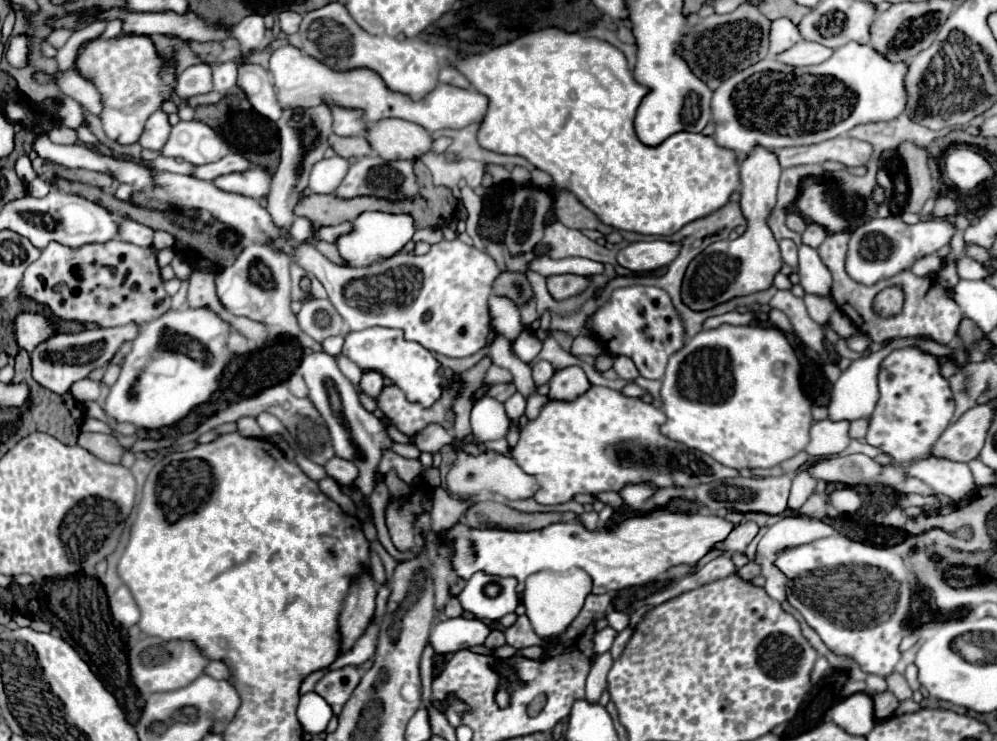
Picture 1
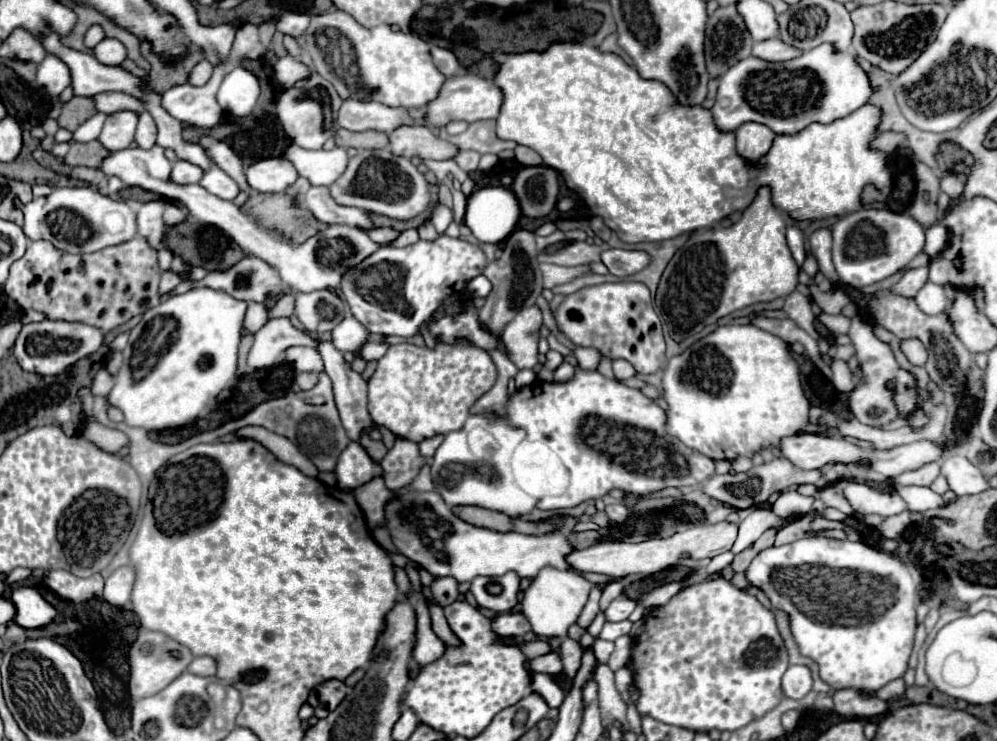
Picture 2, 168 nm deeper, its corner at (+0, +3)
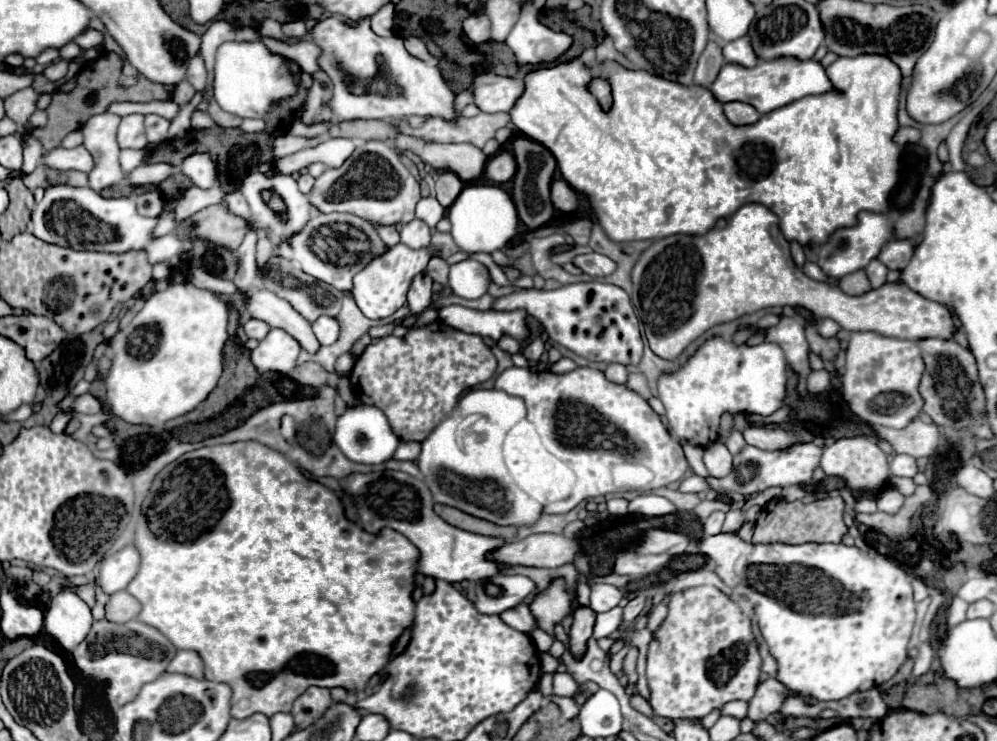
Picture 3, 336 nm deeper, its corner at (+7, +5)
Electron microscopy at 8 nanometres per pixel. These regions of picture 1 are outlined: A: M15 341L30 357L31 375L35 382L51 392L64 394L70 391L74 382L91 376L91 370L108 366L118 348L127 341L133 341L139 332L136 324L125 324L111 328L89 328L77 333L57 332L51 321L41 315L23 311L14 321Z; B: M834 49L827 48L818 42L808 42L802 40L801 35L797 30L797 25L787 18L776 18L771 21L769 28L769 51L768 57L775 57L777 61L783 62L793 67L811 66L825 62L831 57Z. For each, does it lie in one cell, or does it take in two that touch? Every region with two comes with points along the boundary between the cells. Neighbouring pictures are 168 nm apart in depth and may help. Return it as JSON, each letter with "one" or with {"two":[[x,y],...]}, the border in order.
{"A":{"two":[[56,332],[42,340],[28,353]]},"B":{"two":[[802,40],[797,41],[773,56]]}}

